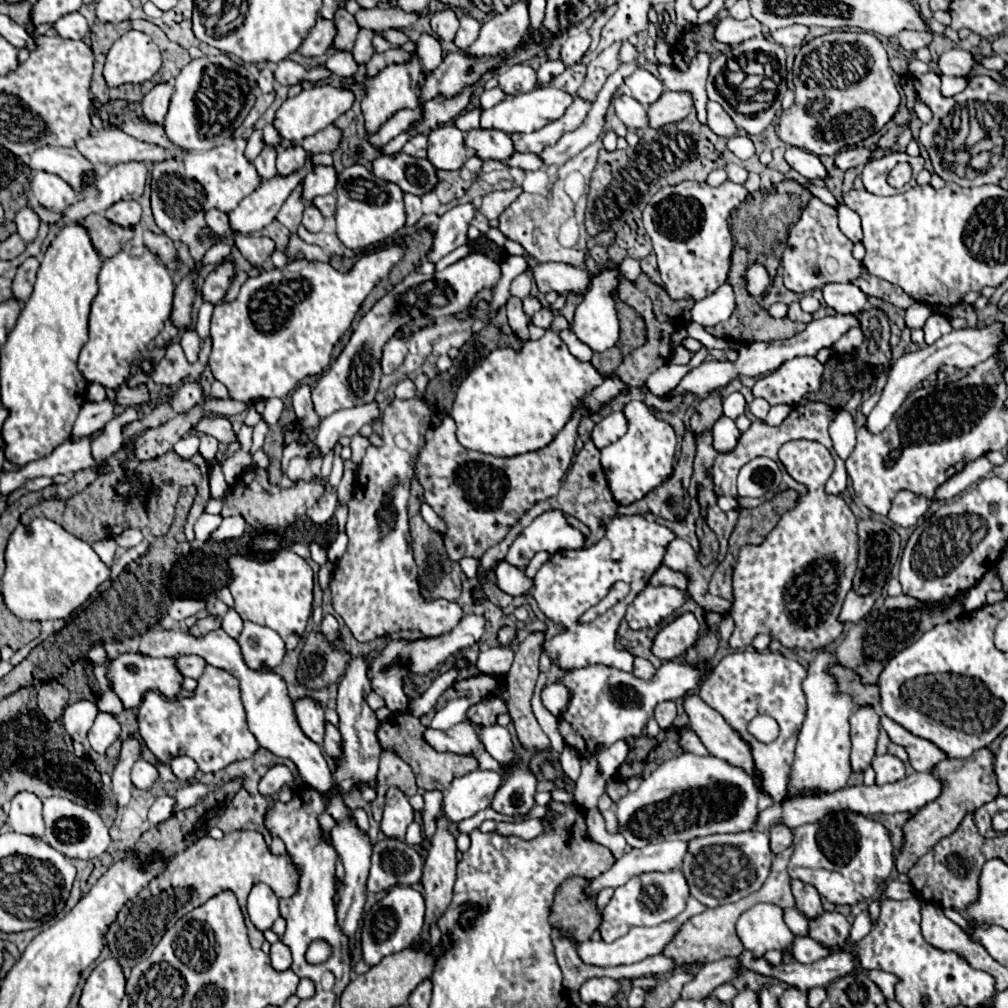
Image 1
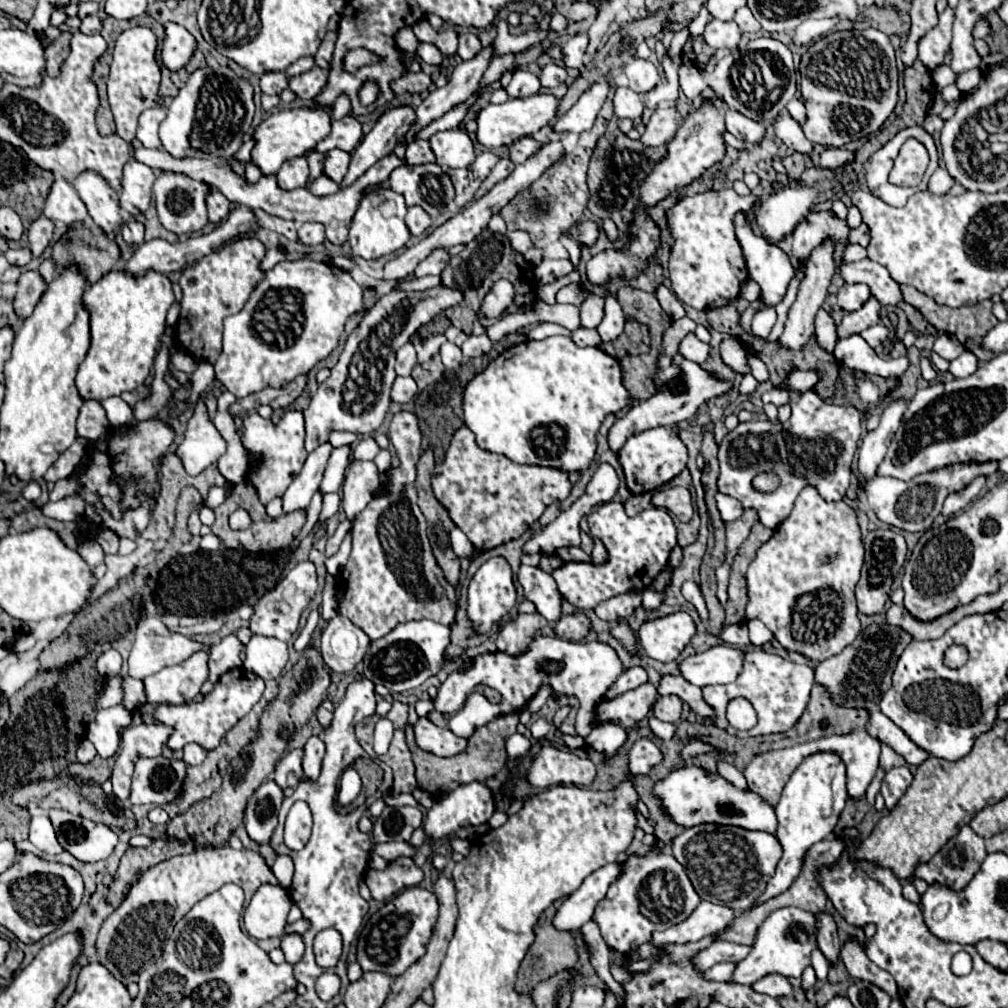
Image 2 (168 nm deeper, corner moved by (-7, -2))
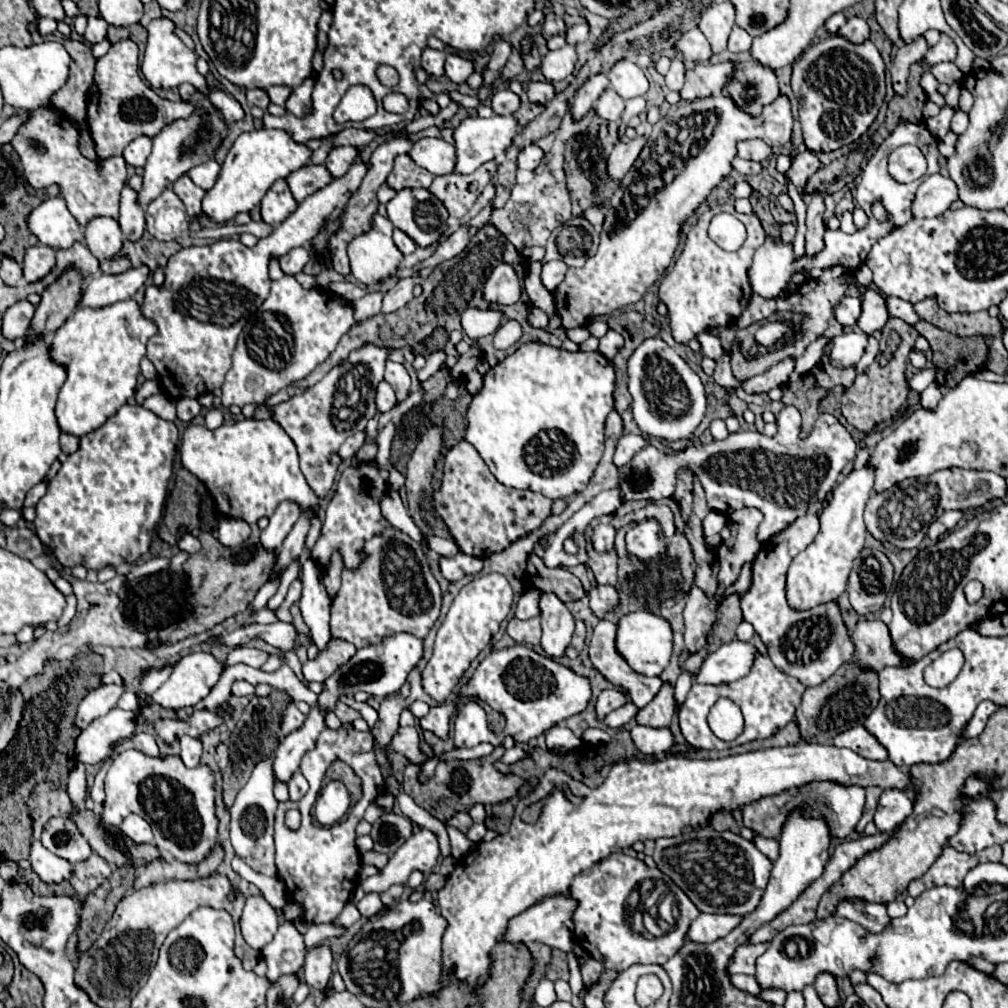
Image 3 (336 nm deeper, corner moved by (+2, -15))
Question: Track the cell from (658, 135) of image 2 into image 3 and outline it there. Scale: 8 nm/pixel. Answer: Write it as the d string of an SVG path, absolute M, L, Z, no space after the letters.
M634 137L628 143L616 143L616 147L612 149L612 153L606 161L606 173L612 181L620 181L626 175L626 171L630 171L632 163L640 155L644 143L646 141L642 137Z

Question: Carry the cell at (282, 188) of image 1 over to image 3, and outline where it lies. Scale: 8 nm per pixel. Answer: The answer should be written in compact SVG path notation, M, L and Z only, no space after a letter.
M138 267L138 269L128 269L122 275L98 275L88 279L80 305L90 307L90 309L102 309L118 301L130 299L142 283L148 279L150 269L148 267Z

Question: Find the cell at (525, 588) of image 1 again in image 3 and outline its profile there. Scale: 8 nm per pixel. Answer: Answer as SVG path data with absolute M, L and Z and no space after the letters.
M542 593L540 597L540 613L542 613L542 649L548 657L564 657L570 639L574 635L574 617L568 607L550 593Z

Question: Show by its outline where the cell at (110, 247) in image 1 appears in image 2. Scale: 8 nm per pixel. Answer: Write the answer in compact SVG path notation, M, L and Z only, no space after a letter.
M71 226L53 244L53 260L57 266L63 266L63 262L71 262L71 258L75 258L75 262L83 262L83 266L87 266L87 280L95 282L107 274L107 270L113 270L117 266L121 260L121 250L115 238L109 238L107 234L95 236L83 226Z

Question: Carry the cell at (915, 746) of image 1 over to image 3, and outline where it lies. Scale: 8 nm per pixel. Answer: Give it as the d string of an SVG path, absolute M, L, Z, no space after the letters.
M852 727L850 731L844 731L842 735L836 735L834 745L852 749L854 753L858 753L858 755L862 755L866 759L874 759L874 761L888 759L886 749L864 727Z

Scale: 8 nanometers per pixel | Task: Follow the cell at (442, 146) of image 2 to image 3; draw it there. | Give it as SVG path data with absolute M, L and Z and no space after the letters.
M422 137L414 141L410 157L432 175L448 175L454 171L454 147L440 137Z

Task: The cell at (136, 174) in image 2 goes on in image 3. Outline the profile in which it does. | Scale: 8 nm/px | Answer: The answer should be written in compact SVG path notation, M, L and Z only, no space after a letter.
M124 185L122 199L120 199L120 229L128 241L138 241L144 233L144 209L136 201L138 193Z

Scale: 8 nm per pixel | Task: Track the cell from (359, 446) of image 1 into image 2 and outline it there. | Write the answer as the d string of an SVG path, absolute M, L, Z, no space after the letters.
M353 462L349 472L343 482L343 508L347 518L353 520L377 494L381 482L375 462Z

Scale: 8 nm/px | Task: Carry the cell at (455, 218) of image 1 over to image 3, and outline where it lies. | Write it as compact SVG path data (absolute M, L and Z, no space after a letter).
M400 279L382 299L382 313L394 313L404 307L414 295L412 289L416 283L424 283L424 279Z

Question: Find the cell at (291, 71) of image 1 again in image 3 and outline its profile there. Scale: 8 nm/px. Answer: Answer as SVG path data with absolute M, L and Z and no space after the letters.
M306 79L302 85L292 89L292 95L286 101L286 109L296 117L306 117L312 111L312 89L314 79Z

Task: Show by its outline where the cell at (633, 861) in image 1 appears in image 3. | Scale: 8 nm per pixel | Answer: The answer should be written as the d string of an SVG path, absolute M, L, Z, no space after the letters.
M554 895L554 897L546 897L538 903L534 903L532 907L524 909L522 913L514 915L508 921L506 933L502 935L502 941L508 943L528 943L528 941L540 941L548 947L556 947L568 953L568 963L570 963L570 987L572 993L580 993L584 991L584 983L580 979L580 967L576 957L572 955L572 947L574 947L574 923L570 923L570 911L574 911L574 899L566 899L564 895Z

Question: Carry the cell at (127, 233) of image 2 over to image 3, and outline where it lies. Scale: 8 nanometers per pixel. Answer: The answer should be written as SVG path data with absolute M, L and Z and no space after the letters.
M116 257L116 259L101 262L100 269L108 275L118 275L118 273L124 273L130 269L130 261L126 257Z

